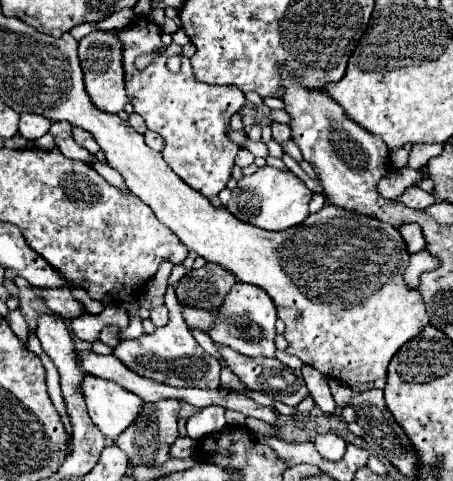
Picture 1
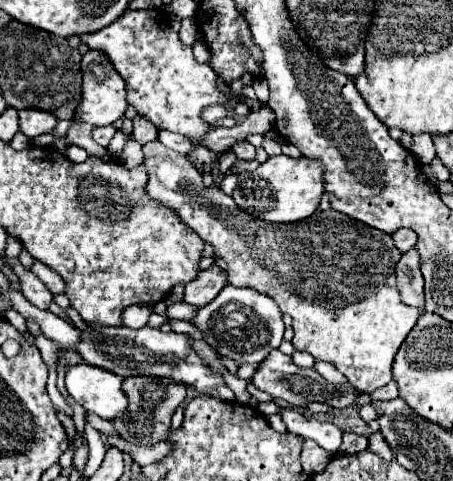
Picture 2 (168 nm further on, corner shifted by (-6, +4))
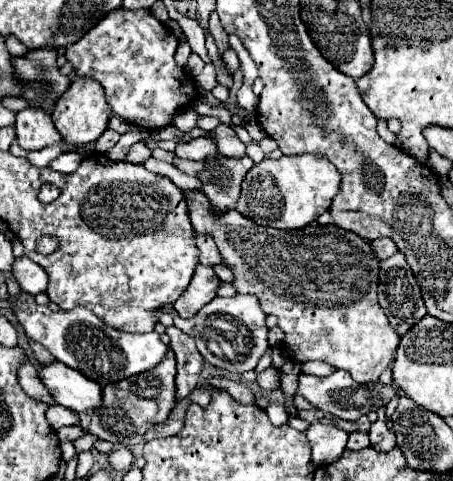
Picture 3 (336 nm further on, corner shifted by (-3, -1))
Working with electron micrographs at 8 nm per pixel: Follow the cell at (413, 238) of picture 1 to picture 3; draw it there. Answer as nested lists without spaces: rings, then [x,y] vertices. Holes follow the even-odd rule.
[[[377,238],[371,242],[371,248],[379,260],[385,260],[397,252],[397,246],[391,238]]]

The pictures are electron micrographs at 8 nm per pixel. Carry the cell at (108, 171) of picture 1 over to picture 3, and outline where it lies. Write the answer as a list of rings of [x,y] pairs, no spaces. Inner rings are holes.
[[[75,80],[67,88],[67,92],[63,92],[63,96],[57,100],[53,114],[51,114],[53,124],[55,124],[57,132],[61,134],[61,138],[67,140],[69,144],[75,144],[75,146],[83,146],[83,144],[93,142],[95,138],[99,138],[107,128],[109,116],[111,116],[111,110],[105,104],[103,90],[93,80],[85,80],[85,82]]]

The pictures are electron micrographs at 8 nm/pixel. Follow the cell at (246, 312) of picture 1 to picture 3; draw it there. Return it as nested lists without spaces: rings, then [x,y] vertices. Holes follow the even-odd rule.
[[[237,294],[233,298],[217,296],[191,320],[175,316],[175,326],[195,340],[197,350],[209,364],[227,372],[243,374],[247,370],[253,370],[259,358],[269,350],[265,312],[259,308],[259,300],[249,294]]]

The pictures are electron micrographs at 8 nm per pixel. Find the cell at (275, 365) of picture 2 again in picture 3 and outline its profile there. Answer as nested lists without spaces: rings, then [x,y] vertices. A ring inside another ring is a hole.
[[[335,370],[327,378],[301,374],[297,394],[303,394],[315,408],[319,408],[323,412],[329,412],[329,414],[333,414],[333,416],[337,416],[341,420],[359,420],[361,416],[369,414],[371,410],[377,410],[383,404],[391,402],[391,398],[397,394],[397,386],[395,384],[381,384],[379,380],[369,382],[369,384],[357,384],[347,372]]]

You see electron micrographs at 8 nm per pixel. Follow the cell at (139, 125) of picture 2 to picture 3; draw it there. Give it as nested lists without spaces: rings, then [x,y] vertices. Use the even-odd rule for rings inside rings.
[[[143,142],[133,144],[131,150],[127,152],[127,160],[129,162],[135,162],[135,164],[143,164],[147,158],[151,158],[151,150]]]

